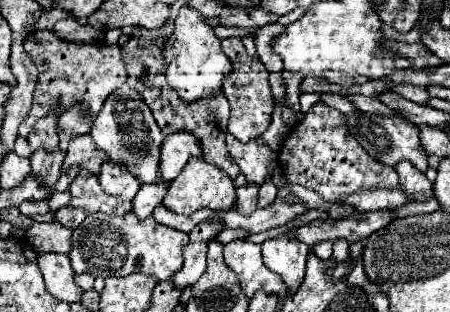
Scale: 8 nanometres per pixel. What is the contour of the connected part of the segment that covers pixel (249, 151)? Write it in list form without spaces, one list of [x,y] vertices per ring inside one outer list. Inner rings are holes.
[[[226,134],[226,146],[248,182],[262,184],[266,180],[268,162],[276,160],[276,154],[270,150],[270,146],[266,146],[260,138],[252,138],[244,144],[232,134]]]

